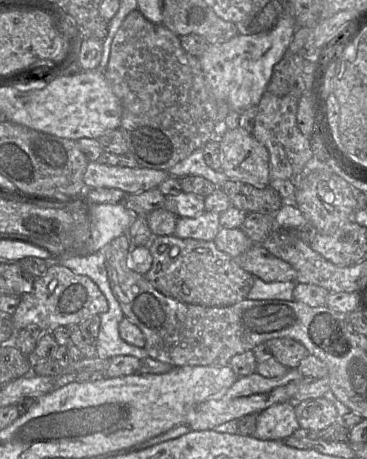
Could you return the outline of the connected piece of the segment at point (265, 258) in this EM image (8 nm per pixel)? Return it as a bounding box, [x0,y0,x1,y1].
[234,245,297,282]

